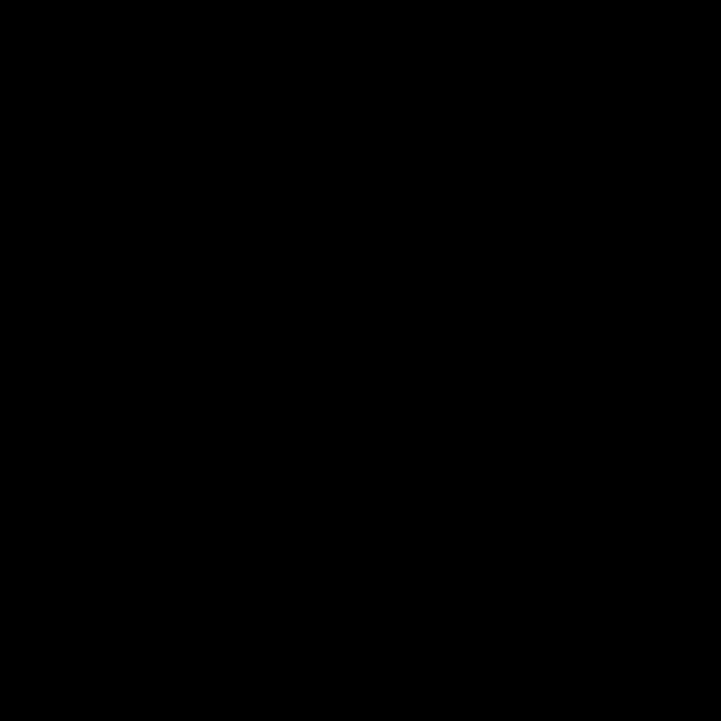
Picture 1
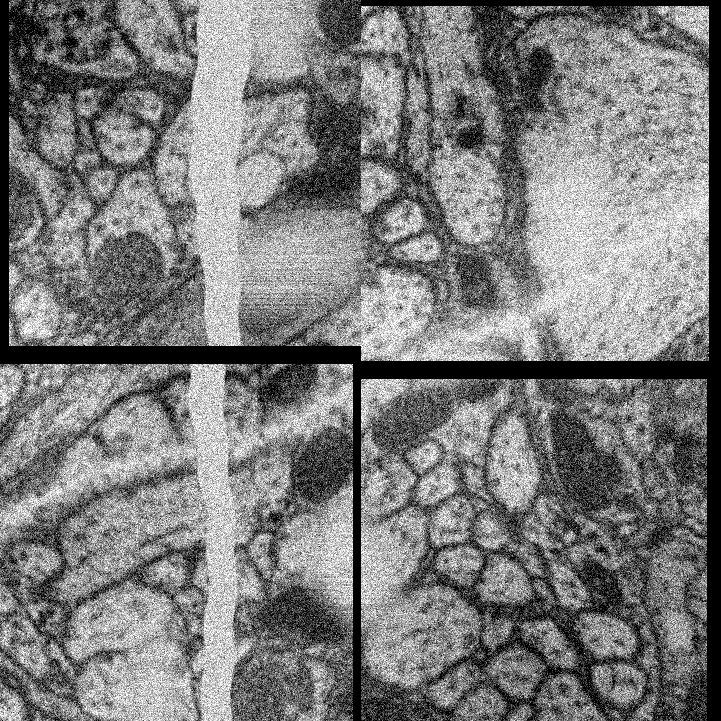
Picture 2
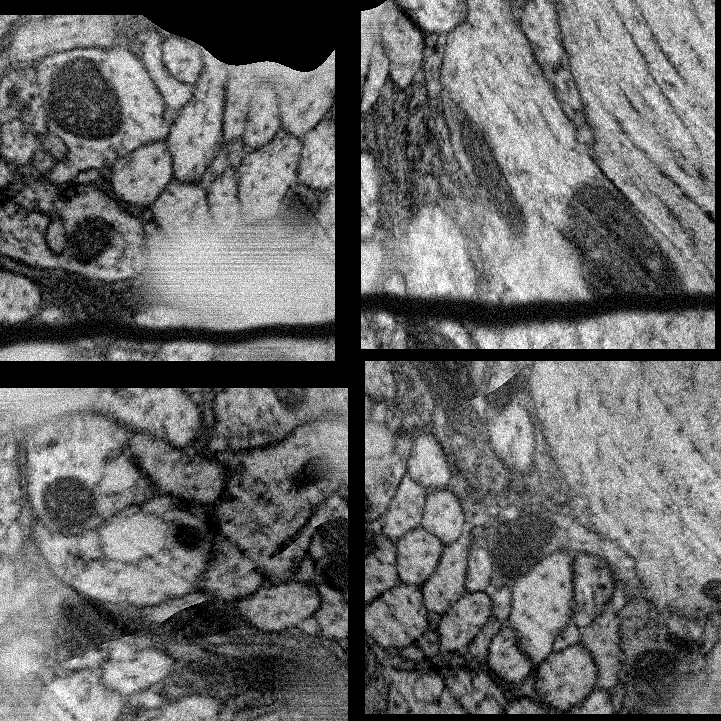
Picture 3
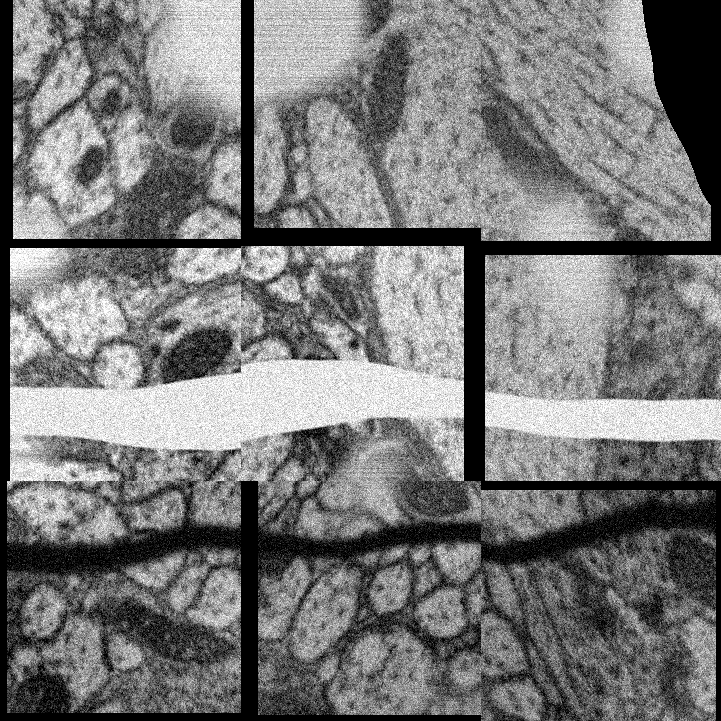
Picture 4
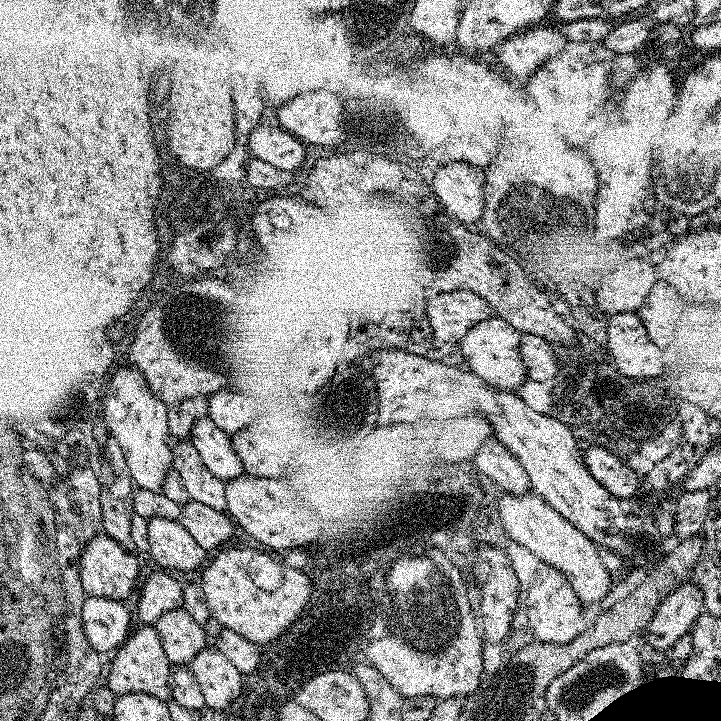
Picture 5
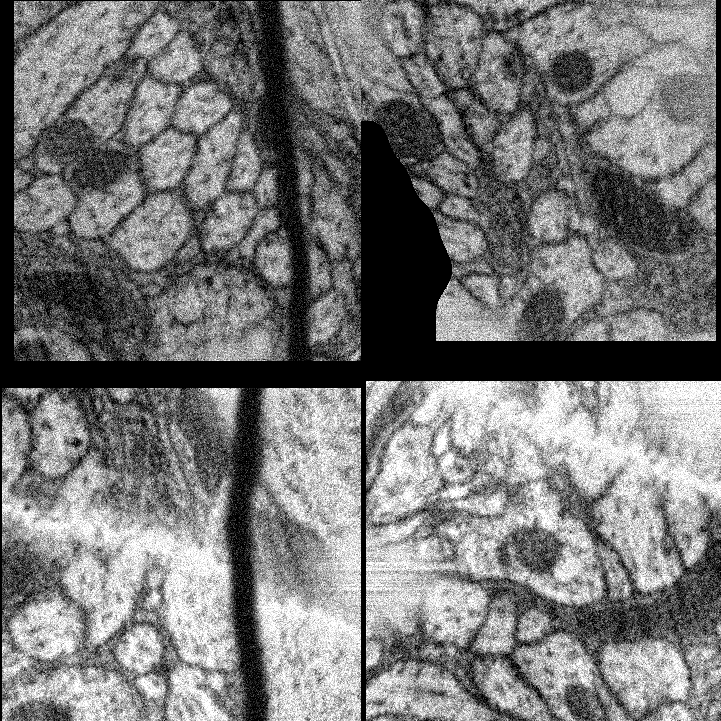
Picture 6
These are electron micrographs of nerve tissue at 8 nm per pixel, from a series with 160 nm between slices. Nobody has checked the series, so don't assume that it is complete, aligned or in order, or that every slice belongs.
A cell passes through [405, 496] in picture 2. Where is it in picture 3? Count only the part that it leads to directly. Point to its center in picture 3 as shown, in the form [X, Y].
[416, 557]

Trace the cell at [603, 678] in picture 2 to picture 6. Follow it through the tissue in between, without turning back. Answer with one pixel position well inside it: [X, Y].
[321, 321]

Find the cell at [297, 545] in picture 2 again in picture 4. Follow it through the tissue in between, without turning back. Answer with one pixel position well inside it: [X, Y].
[222, 601]

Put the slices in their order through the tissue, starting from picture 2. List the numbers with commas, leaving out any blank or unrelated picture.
2, 5, 4, 6, 3

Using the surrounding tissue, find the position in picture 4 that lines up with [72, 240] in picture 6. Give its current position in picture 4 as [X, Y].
[235, 642]

